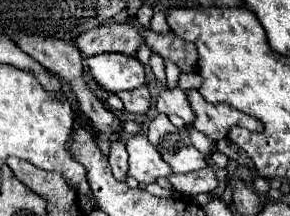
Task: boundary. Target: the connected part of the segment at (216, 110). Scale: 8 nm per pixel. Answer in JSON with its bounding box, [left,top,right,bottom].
[187,89,261,141]

